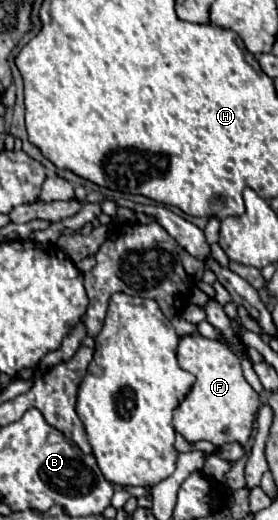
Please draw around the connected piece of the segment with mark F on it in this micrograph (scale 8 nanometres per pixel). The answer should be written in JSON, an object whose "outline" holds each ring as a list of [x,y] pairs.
{"outline":[[[190,335],[180,339],[178,363],[196,377],[196,383],[174,413],[172,423],[176,433],[184,435],[188,441],[210,441],[216,447],[226,443],[246,445],[254,429],[260,397],[244,379],[238,357],[220,341]]]}

